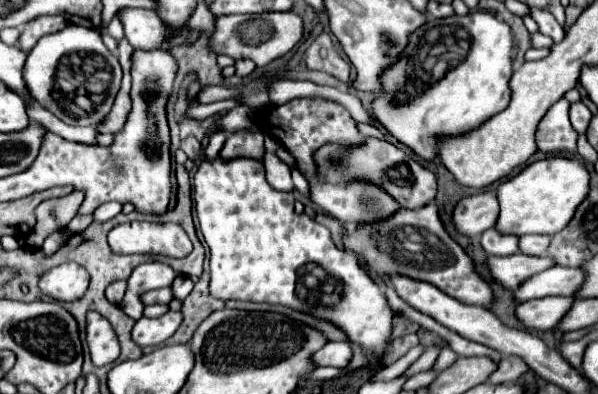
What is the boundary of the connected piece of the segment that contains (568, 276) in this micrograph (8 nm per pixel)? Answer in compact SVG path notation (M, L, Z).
M554 265L544 273L536 273L536 277L528 277L514 289L512 297L516 303L524 303L528 299L540 299L548 295L574 295L574 291L582 283L582 269L568 269Z

